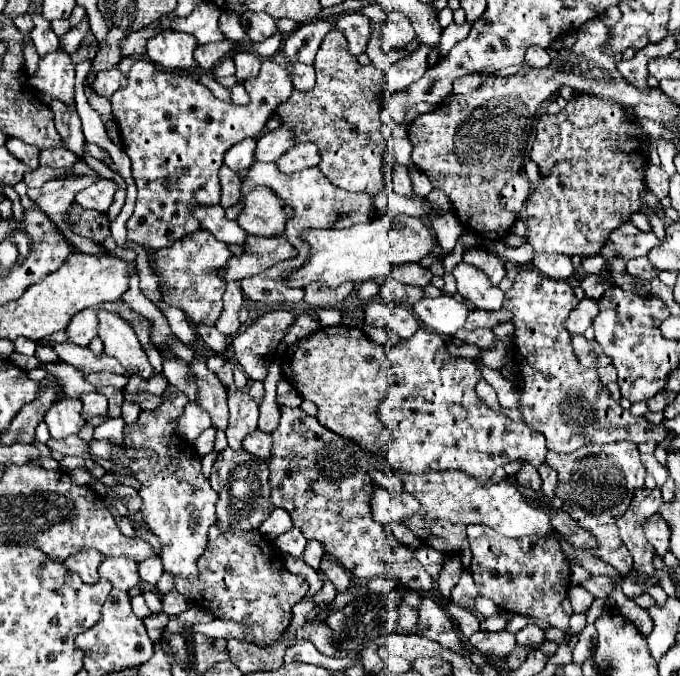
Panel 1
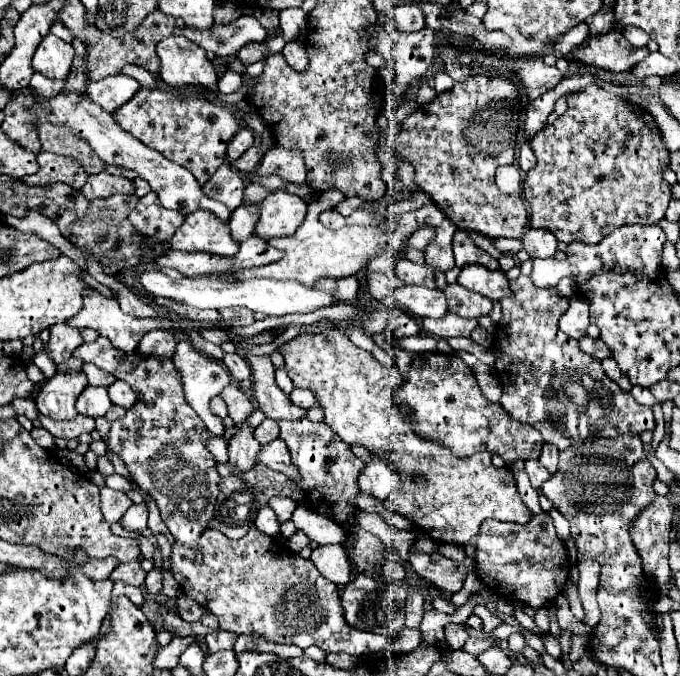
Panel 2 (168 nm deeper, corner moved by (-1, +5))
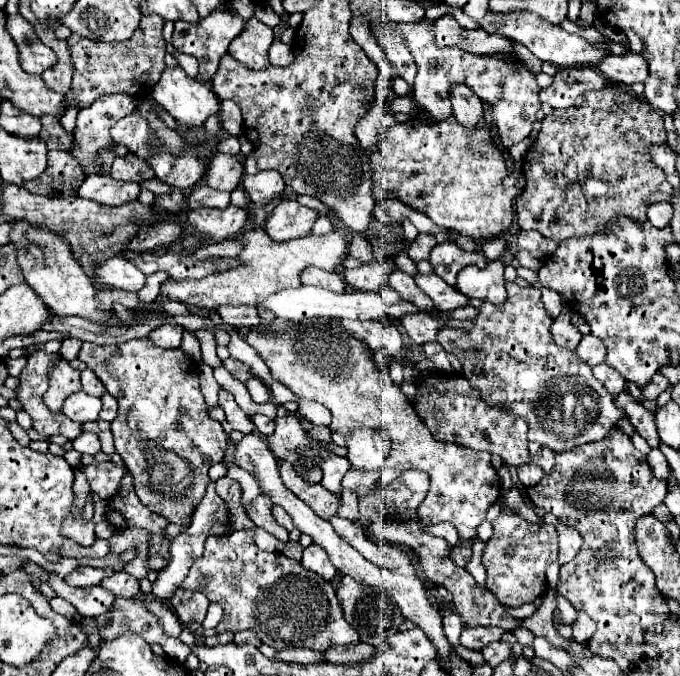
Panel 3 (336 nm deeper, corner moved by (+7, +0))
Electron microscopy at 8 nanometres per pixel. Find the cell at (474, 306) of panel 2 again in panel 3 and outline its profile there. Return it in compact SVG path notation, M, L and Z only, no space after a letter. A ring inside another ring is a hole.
M415 274L415 284L433 300L433 304L439 310L453 310L459 306L467 306L469 298L463 296L457 288L449 286L445 280L441 280L437 274Z

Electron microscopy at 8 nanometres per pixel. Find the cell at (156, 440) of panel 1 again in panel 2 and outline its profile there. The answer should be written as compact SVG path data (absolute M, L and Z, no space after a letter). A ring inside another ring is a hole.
M99 337L95 343L83 343L71 355L113 373L137 391L137 403L127 409L125 417L111 423L107 445L119 455L133 481L157 503L161 519L175 541L193 549L195 563L199 563L203 557L199 551L199 537L209 529L209 521L213 519L221 475L217 473L213 455L205 447L209 431L185 401L181 377L171 359L139 359L139 355L125 355L105 337Z

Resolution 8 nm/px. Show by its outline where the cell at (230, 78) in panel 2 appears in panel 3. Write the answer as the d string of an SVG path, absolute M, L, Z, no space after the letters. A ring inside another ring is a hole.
M229 100L221 102L221 126L231 136L241 134L241 110L239 110L239 106L235 102L229 102Z

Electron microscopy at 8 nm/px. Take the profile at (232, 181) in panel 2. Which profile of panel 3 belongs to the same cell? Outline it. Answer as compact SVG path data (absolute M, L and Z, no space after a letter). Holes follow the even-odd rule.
M195 186L191 194L187 196L187 208L195 210L199 206L211 206L211 208L227 208L229 206L229 192L219 192L209 186Z

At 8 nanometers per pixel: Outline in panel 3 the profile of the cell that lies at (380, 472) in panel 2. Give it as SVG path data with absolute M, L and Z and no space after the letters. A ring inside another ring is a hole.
M355 430L345 436L347 440L347 460L353 470L377 470L385 466L389 456L391 440L383 430Z

